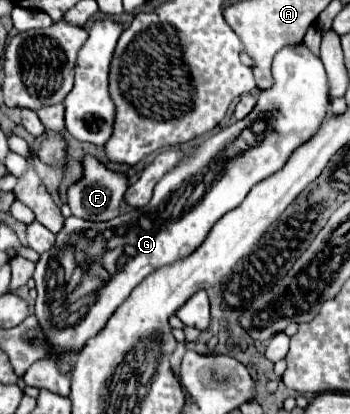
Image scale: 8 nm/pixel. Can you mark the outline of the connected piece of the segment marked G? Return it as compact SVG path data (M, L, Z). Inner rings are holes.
M301 41L297 45L287 45L283 47L275 59L273 59L273 65L271 65L271 73L273 73L273 85L269 89L261 89L259 91L259 97L257 97L257 105L255 109L243 119L243 121L237 121L233 123L231 127L247 127L251 121L255 121L257 117L269 117L271 125L273 125L273 131L267 133L267 137L259 143L259 147L251 147L243 153L239 153L237 157L231 157L231 159L225 159L225 147L229 141L235 141L237 133L231 135L231 129L229 133L223 133L223 129L205 139L199 147L195 147L195 151L189 155L189 161L185 161L185 165L179 165L177 169L173 169L173 173L167 173L155 187L153 191L153 199L149 201L147 205L147 211L143 209L143 213L125 213L121 215L119 219L111 219L111 221L105 221L105 223L93 223L93 221L83 221L83 219L77 219L77 217L69 217L65 219L65 225L63 229L57 233L57 241L55 245L41 253L37 265L35 265L35 273L33 273L33 279L37 283L37 301L35 301L35 317L39 321L39 327L41 327L41 333L45 335L45 341L49 343L49 355L45 359L39 359L35 361L27 371L25 375L21 377L25 381L25 385L31 385L31 387L37 387L37 389L49 389L57 395L69 395L69 381L71 381L71 373L65 373L61 371L61 359L65 355L79 355L79 351L85 347L85 343L95 337L103 327L105 323L109 321L109 317L115 313L115 309L131 295L131 291L153 271L161 269L161 267L167 267L175 261L181 261L185 257L189 257L203 241L205 237L209 235L211 227L231 209L235 209L237 205L241 205L241 201L245 199L245 195L263 179L267 179L269 175L277 173L279 169L283 169L283 165L287 163L287 159L293 155L295 149L299 149L301 145L305 145L315 133L317 129L321 127L321 123L325 121L327 117L327 111L329 111L329 81L327 81L327 75L325 75L325 67L321 63L319 57L315 57L315 53ZM199 187L205 187L201 193L199 193ZM85 231L93 231L93 233L105 233L105 253L109 257L109 261L105 263L105 283L101 283L95 291L87 291L87 293L81 293L81 285L77 289L71 289L71 283L69 283L69 277L57 277L57 271L61 269L61 257L65 255L65 249L71 247L71 239L79 233L85 233Z

